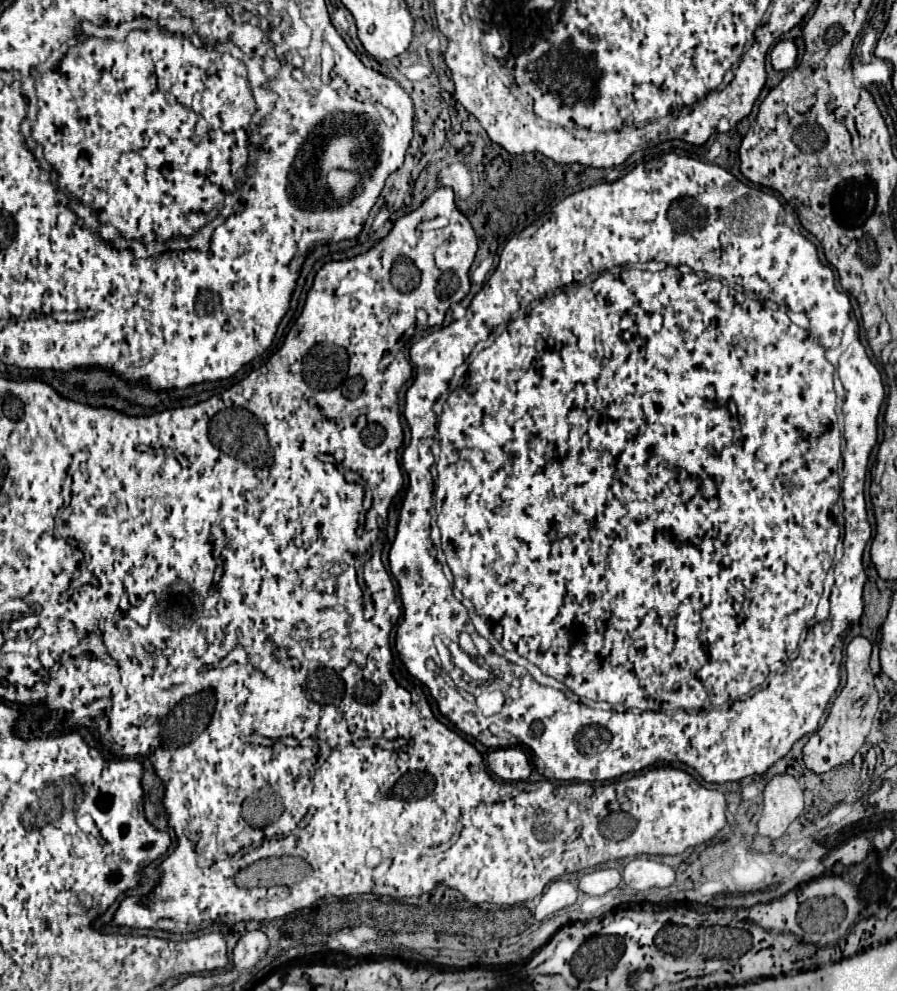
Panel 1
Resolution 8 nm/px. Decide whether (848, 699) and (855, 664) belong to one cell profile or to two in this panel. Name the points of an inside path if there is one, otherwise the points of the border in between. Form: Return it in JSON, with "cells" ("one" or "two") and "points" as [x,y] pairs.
{"cells":"one","points":[[859,692]]}

